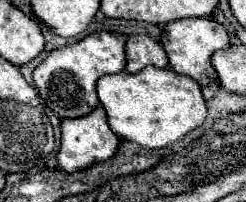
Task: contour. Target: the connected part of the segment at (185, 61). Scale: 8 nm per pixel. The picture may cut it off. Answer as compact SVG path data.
M197 17L197 19L177 19L165 25L165 35L161 39L165 53L169 55L171 69L175 69L179 75L187 75L195 79L199 85L209 85L215 81L215 69L211 67L211 55L219 49L229 47L229 35L223 25L219 25L215 19Z

